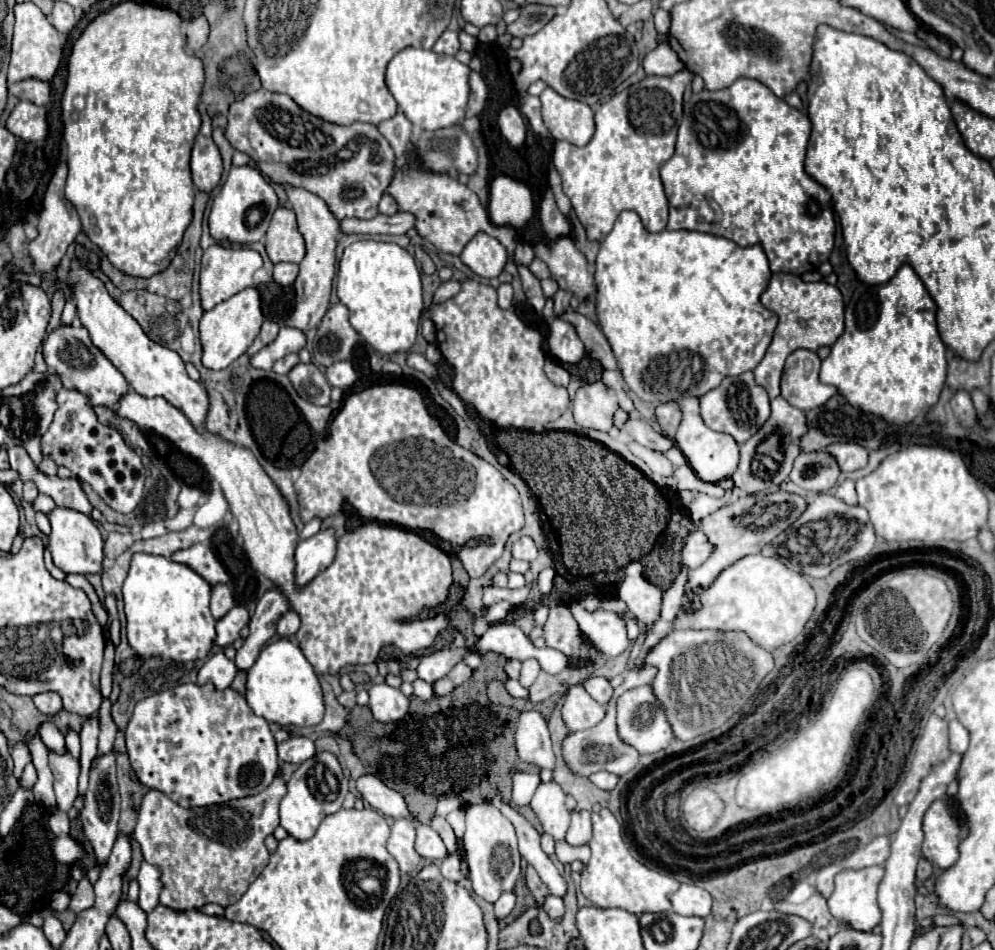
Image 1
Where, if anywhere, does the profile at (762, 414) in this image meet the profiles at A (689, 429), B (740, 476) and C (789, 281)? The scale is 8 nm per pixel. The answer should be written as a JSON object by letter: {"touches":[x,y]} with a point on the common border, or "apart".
{"A":{"touches":[712,428]},"B":{"touches":[761,426]},"C":{"touches":[760,385]}}

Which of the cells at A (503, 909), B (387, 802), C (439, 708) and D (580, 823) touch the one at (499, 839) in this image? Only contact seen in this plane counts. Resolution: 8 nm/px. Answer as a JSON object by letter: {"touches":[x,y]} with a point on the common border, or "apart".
{"A":{"touches":[501,894]},"B":"apart","C":{"touches":[477,803]},"D":"apart"}

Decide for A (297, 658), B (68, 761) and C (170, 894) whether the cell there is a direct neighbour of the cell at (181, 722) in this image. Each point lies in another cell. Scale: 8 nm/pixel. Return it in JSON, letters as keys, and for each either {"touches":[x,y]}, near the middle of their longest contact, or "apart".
{"A":{"touches":[253,710]},"B":"apart","C":{"touches":[209,804]}}

